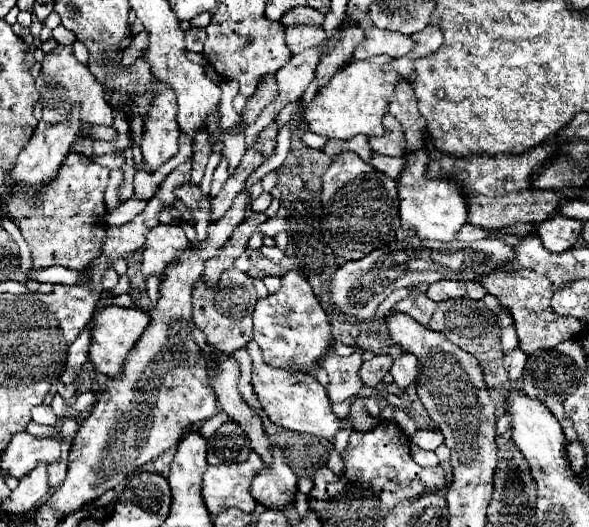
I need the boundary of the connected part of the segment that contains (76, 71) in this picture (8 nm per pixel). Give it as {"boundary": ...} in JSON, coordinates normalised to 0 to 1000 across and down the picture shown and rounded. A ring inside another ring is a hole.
{"boundary":[[[97,85],[93,97],[80,101],[70,120],[70,139],[59,150],[63,173],[66,173],[66,195],[73,199],[73,230],[80,237],[110,233],[124,211],[124,199],[131,195],[138,207],[138,249],[134,260],[151,260],[154,241],[192,237],[192,211],[178,188],[175,165],[161,154],[161,146],[151,139],[151,131],[134,120],[121,97],[121,89]]]}

